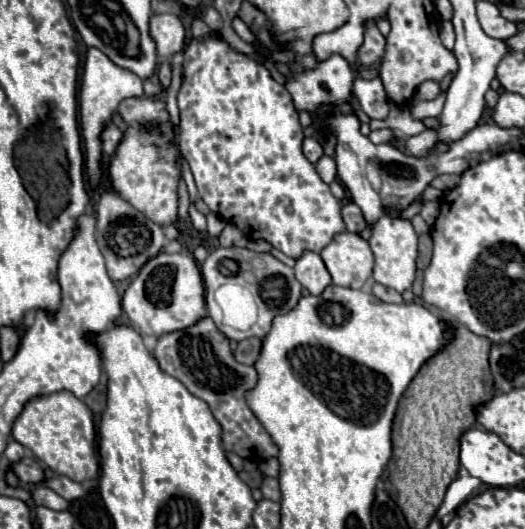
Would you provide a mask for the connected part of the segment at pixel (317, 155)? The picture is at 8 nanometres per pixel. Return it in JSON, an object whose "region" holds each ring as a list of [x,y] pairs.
{"region":[[[306,138],[302,150],[304,150],[304,156],[306,156],[312,164],[316,164],[316,162],[324,156],[324,148],[322,148],[322,144],[320,144],[316,138]]]}

